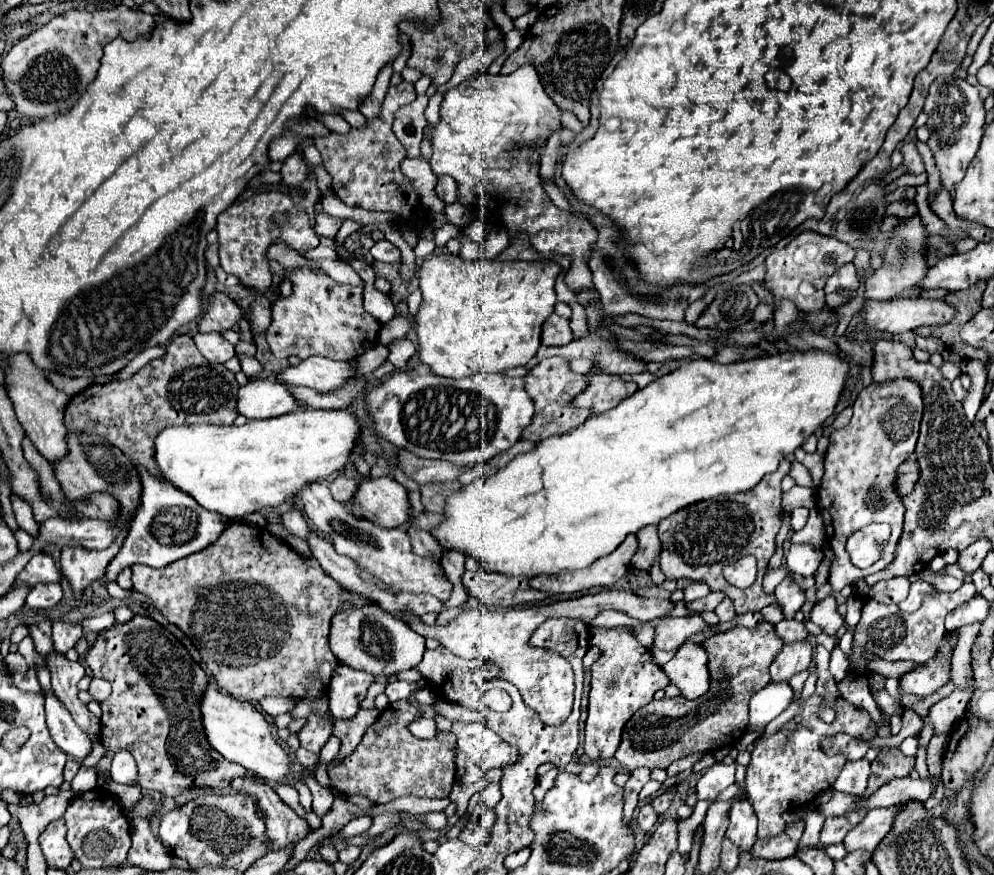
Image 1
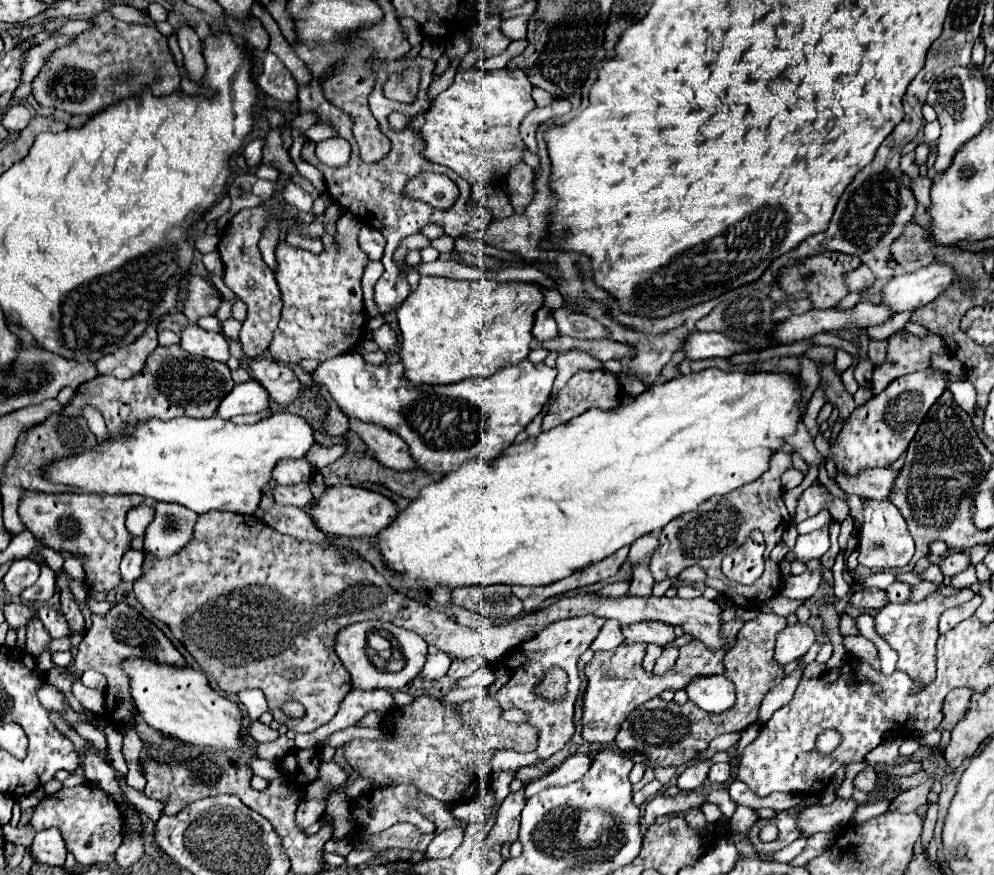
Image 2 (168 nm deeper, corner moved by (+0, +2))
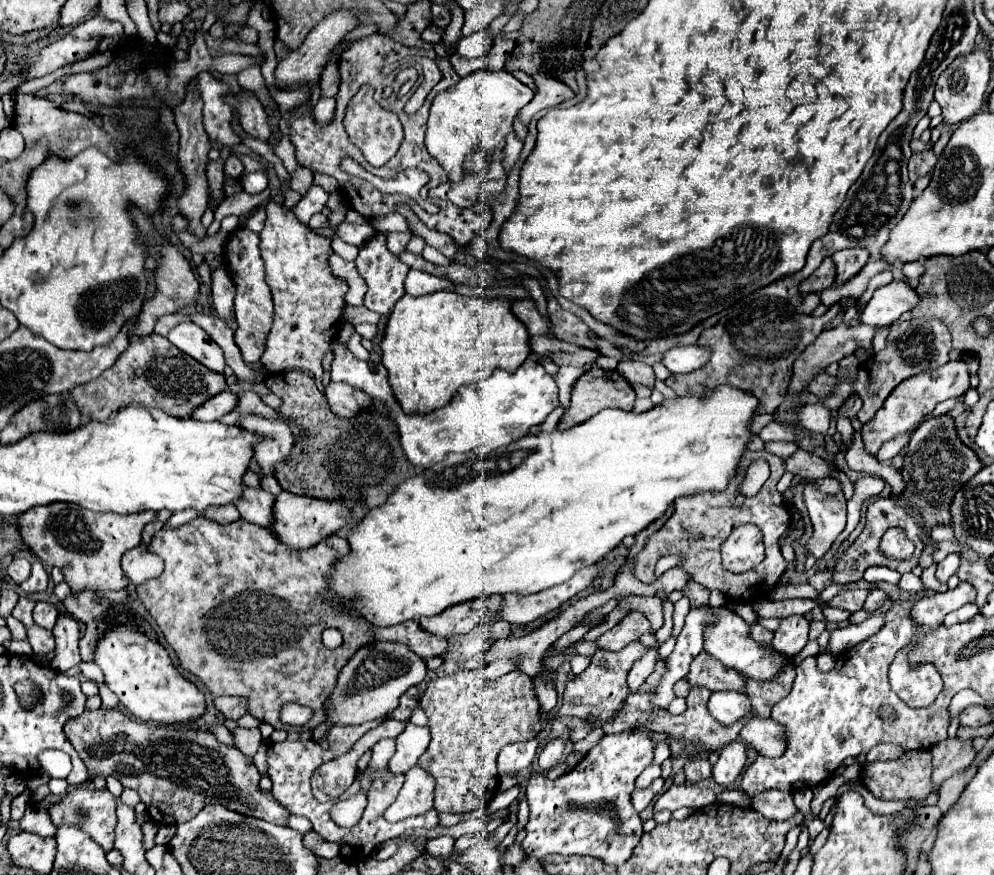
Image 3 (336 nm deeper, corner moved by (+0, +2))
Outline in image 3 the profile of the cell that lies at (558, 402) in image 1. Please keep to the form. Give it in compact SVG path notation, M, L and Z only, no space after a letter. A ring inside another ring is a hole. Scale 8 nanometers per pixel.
M592 368L588 372L584 372L578 382L572 388L572 398L570 398L570 406L566 410L566 414L562 416L562 420L558 422L558 430L566 430L572 428L580 422L584 422L586 418L594 416L596 412L604 410L604 408L620 408L620 410L632 410L634 404L634 390L632 386L618 374L618 372L610 372L610 370L602 370L602 368Z

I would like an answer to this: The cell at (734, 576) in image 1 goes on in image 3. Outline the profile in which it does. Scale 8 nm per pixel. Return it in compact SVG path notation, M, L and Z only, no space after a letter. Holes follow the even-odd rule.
M754 524L736 528L722 544L722 566L728 572L742 574L756 568L764 560L762 532Z

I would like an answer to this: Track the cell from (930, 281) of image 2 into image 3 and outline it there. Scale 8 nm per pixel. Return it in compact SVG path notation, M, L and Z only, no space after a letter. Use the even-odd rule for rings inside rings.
M894 280L874 292L864 306L860 320L870 326L890 326L904 312L910 312L920 302L920 294L908 280Z

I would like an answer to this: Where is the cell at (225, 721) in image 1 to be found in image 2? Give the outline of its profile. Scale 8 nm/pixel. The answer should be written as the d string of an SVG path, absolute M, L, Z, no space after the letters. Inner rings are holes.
M132 658L120 664L130 678L130 696L142 716L156 732L182 742L238 752L242 748L242 714L236 702L226 700L210 688L208 678L190 666L160 664L148 658Z

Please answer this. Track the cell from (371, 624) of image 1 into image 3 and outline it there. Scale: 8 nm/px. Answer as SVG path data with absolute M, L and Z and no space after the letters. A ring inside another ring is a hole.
M376 640L372 644L364 644L356 650L356 654L348 660L338 676L336 690L332 692L332 700L328 700L328 722L336 724L362 724L366 720L386 720L388 714L396 708L398 698L410 688L424 680L426 664L424 660L412 652L406 644L400 642L384 642Z

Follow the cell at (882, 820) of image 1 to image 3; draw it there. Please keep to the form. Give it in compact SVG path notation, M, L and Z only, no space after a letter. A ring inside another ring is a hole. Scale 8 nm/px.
M958 738L944 740L936 744L932 750L932 784L940 786L950 776L964 770L976 756L972 740L962 742Z

